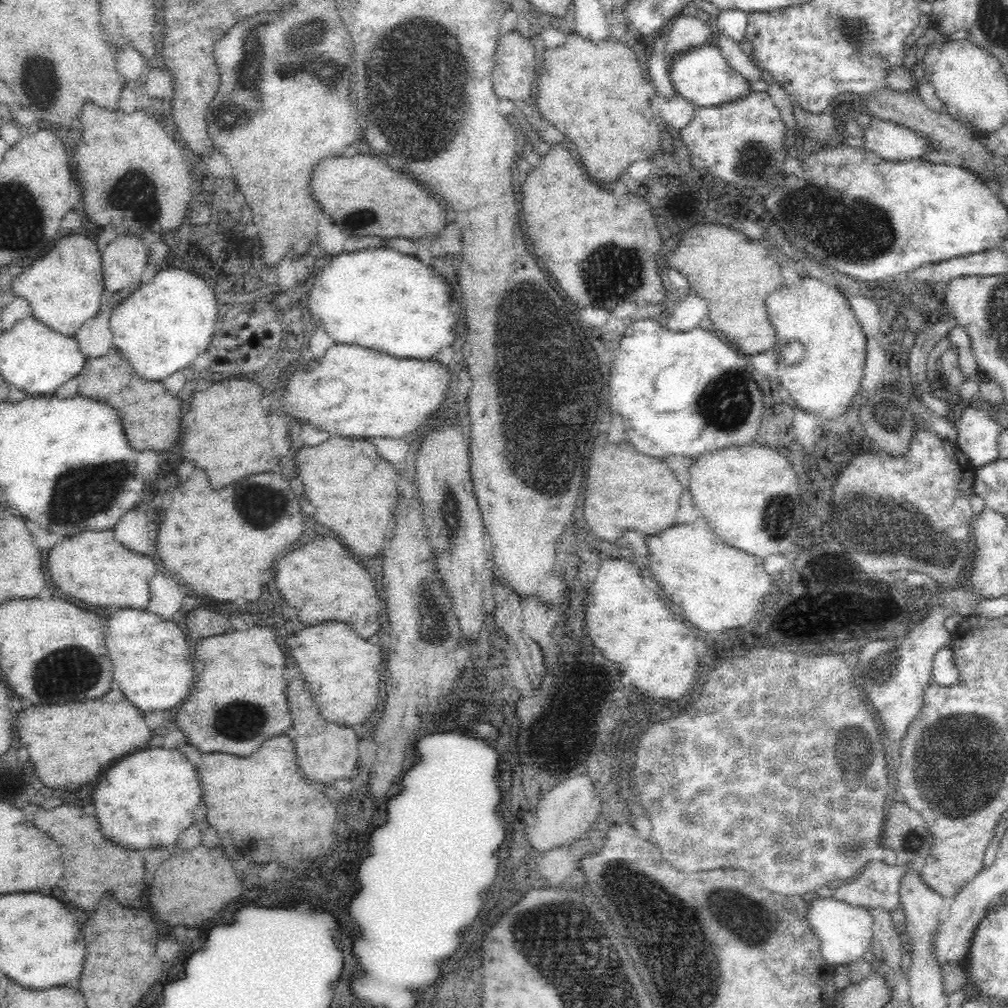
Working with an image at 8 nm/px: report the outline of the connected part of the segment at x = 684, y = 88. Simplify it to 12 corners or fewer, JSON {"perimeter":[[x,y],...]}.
{"perimeter":[[716,42],[674,58],[678,94],[696,107],[753,93]]}

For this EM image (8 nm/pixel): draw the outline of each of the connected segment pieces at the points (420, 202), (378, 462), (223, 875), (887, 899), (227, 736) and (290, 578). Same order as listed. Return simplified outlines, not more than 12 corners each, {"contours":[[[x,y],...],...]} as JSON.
{"contours":[[[370,154],[320,160],[310,196],[348,236],[418,238],[444,210]],[[371,439],[294,456],[314,518],[354,554],[389,538],[402,482]],[[222,846],[176,848],[150,902],[198,926],[242,892]],[[872,860],[836,900],[864,908],[899,904],[906,865]],[[272,628],[210,636],[176,712],[202,754],[290,733]],[[332,536],[282,556],[276,584],[304,626],[380,630],[375,580]]]}

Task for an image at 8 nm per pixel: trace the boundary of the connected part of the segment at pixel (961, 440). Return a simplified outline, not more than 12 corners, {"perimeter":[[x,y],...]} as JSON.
{"perimeter":[[971,402],[955,443],[972,467],[998,459],[1002,427],[985,405]]}

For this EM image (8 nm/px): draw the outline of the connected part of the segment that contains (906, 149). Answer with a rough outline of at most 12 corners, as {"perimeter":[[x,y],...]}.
{"perimeter":[[873,119],[863,147],[890,162],[941,148],[913,129]]}

